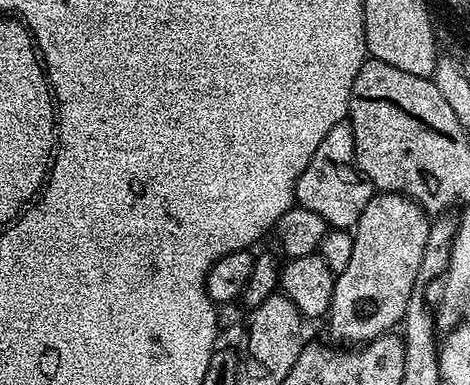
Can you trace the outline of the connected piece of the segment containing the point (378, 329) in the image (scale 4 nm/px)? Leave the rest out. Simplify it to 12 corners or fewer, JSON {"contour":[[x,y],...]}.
{"contour":[[373,193],[336,274],[336,344],[403,323],[429,215]]}

